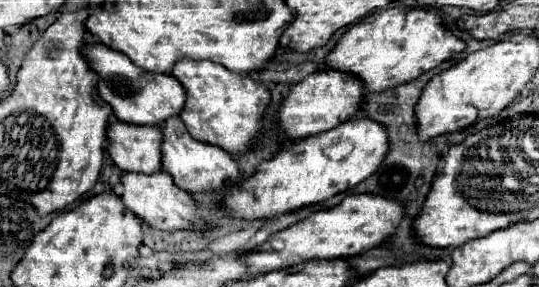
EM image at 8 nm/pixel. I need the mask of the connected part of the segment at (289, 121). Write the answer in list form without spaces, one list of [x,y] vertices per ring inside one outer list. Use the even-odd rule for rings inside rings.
[[[319,70],[291,86],[289,96],[283,100],[283,106],[277,112],[279,128],[289,138],[305,138],[331,130],[341,122],[351,120],[351,116],[361,114],[363,100],[365,100],[365,84],[359,76],[341,70]]]

